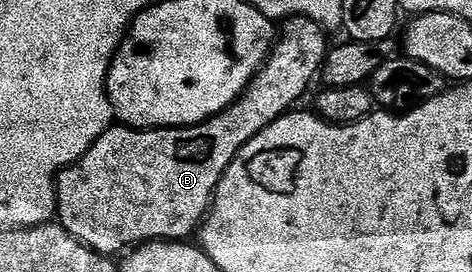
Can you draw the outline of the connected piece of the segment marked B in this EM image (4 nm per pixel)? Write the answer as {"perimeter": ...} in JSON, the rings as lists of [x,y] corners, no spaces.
{"perimeter":[[[295,16],[281,27],[280,37],[275,41],[274,49],[270,52],[265,66],[259,70],[257,77],[250,83],[250,88],[245,90],[227,110],[221,110],[216,117],[208,119],[206,122],[198,122],[194,126],[175,126],[173,128],[155,128],[152,130],[139,130],[132,126],[123,126],[121,124],[111,125],[109,130],[105,130],[101,136],[90,145],[90,151],[83,158],[78,159],[72,166],[66,167],[56,178],[56,218],[66,231],[73,236],[77,242],[82,242],[90,249],[103,256],[114,256],[117,250],[125,251],[127,248],[137,247],[139,244],[147,242],[156,242],[159,240],[186,240],[191,236],[190,233],[197,231],[201,227],[208,211],[214,201],[215,193],[220,184],[220,180],[226,175],[226,169],[236,160],[236,156],[268,124],[272,124],[277,118],[282,117],[291,108],[297,107],[298,102],[306,94],[306,89],[310,86],[310,81],[319,77],[320,71],[326,65],[326,55],[328,45],[326,46],[327,31],[323,30],[318,23],[313,22],[311,18]]]}

